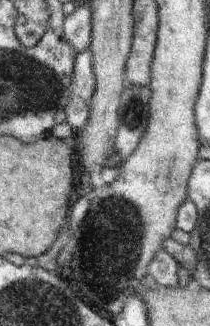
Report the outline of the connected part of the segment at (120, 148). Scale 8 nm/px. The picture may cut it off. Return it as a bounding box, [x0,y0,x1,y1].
[115,76,151,163]

